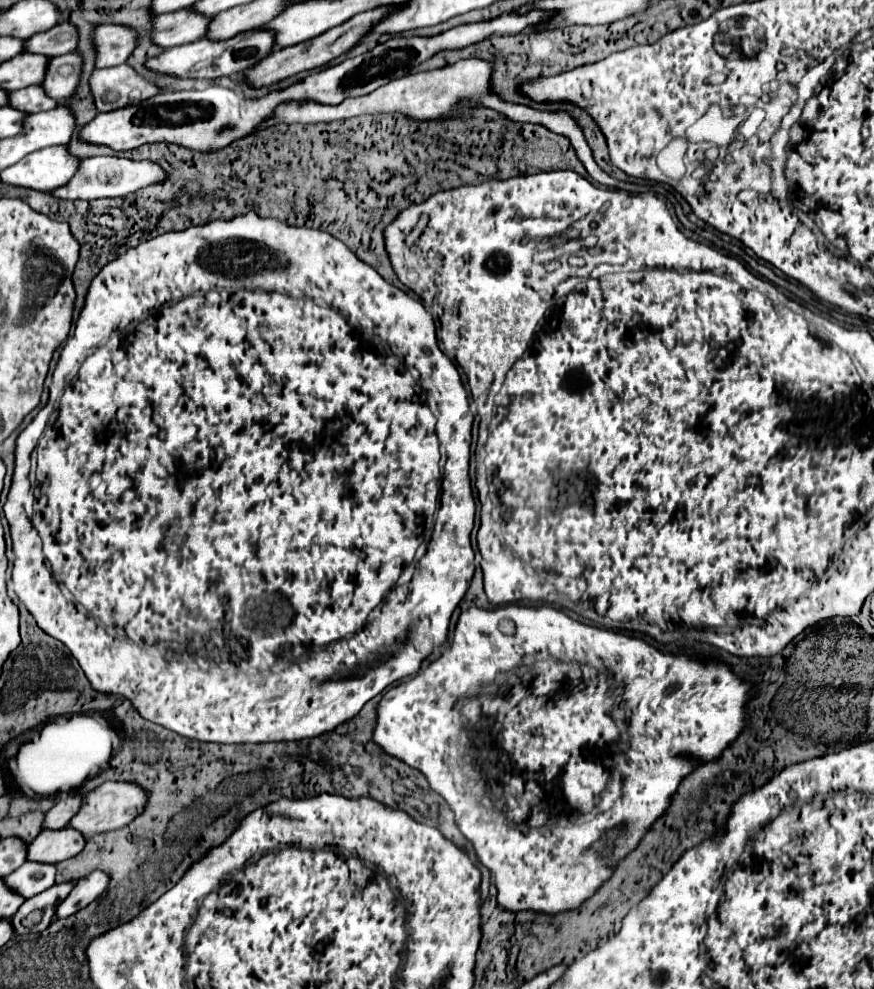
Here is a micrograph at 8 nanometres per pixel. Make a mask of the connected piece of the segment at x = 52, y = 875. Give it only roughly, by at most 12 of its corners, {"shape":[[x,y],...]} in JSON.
{"shape":[[26,861],[6,883],[26,899],[52,887],[56,865]]}

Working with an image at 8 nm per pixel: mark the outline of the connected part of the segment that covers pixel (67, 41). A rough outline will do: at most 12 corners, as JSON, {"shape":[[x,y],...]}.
{"shape":[[64,21],[26,41],[28,53],[66,55],[78,47],[76,25]]}

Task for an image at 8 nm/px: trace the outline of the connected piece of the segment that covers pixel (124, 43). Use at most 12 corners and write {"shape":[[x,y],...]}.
{"shape":[[98,25],[96,67],[120,65],[138,45],[138,31]]}

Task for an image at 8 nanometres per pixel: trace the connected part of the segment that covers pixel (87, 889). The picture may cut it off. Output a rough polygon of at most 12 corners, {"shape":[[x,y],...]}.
{"shape":[[96,869],[78,881],[56,915],[70,917],[98,899],[110,883],[106,871]]}

